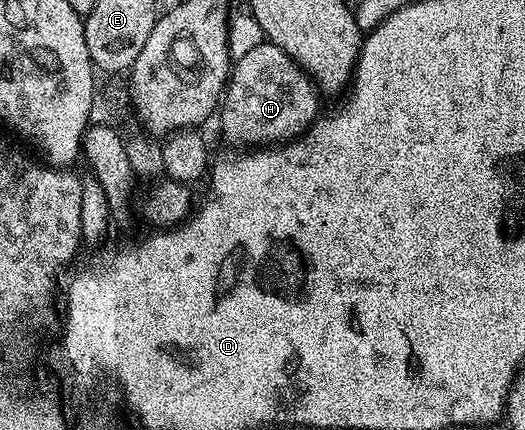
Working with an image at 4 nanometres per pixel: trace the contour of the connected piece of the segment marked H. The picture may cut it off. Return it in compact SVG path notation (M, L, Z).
M262 42L234 63L217 120L223 123L223 132L231 140L248 140L251 146L274 146L302 136L315 123L321 112L319 99L321 93L307 71L285 50Z

